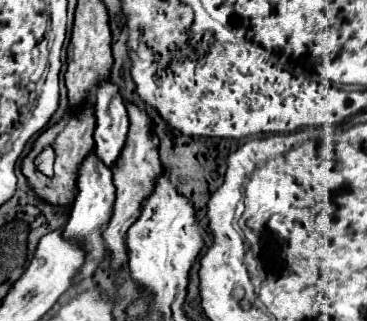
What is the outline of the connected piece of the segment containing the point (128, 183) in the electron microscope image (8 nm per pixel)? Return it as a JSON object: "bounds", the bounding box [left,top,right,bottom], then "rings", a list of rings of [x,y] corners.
{"bounds":[104,104,162,272],"rings":[[[134,104],[128,106],[128,116],[130,116],[130,132],[128,132],[126,148],[124,148],[116,166],[111,168],[113,184],[116,188],[114,216],[104,230],[104,240],[112,252],[110,268],[116,272],[128,262],[126,232],[138,220],[138,216],[142,212],[142,202],[148,198],[148,194],[154,192],[154,178],[158,178],[158,174],[162,174],[162,170],[160,170],[162,165],[158,160],[158,138],[150,130],[150,126],[152,126],[150,118],[144,114],[144,110],[136,108]]]}

